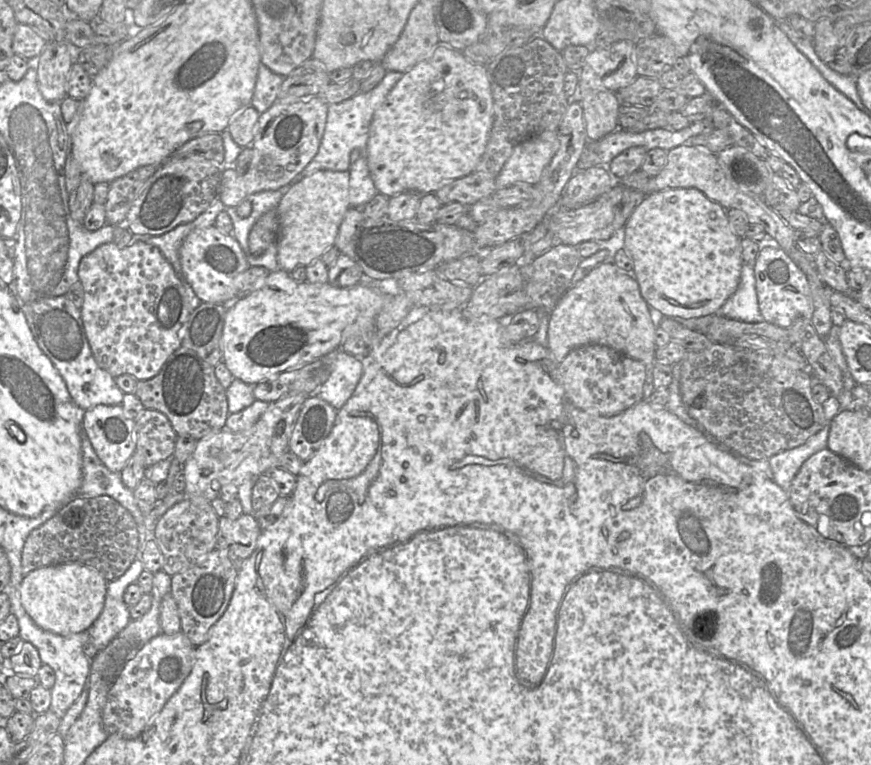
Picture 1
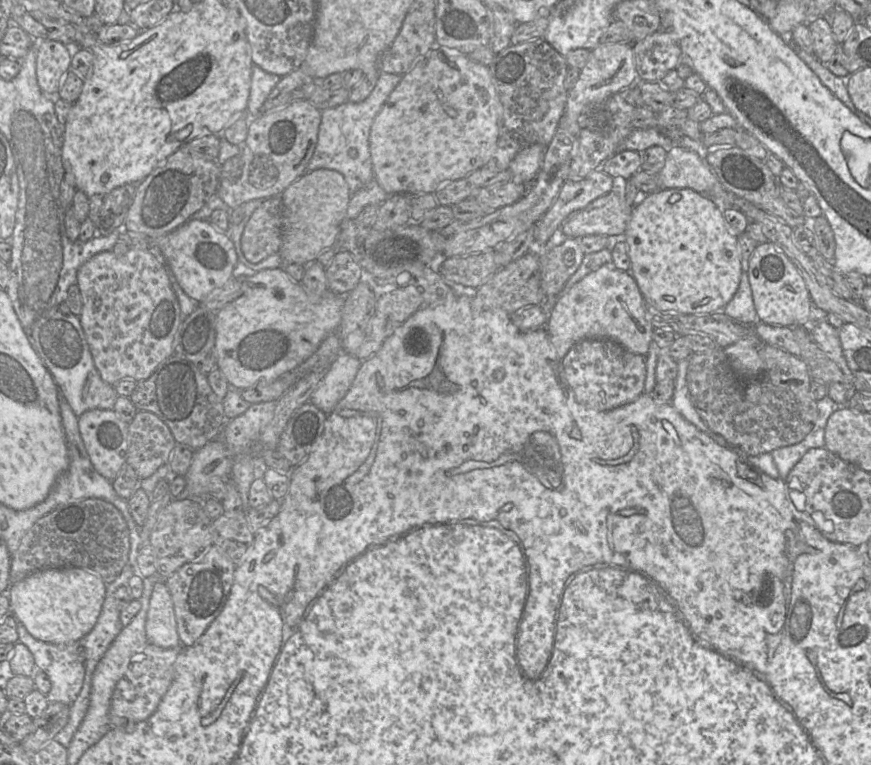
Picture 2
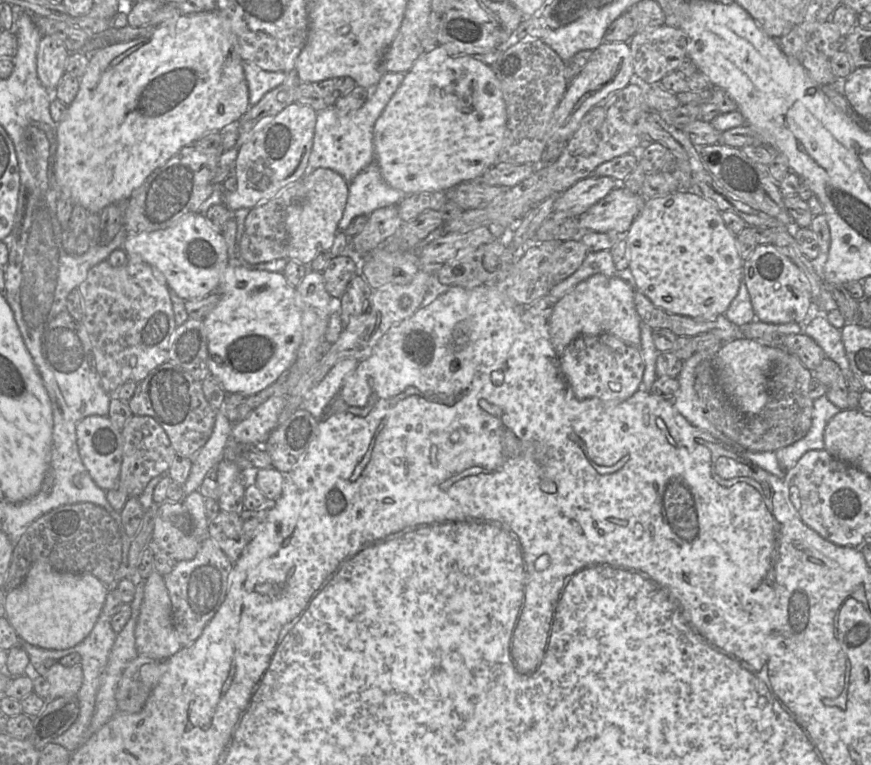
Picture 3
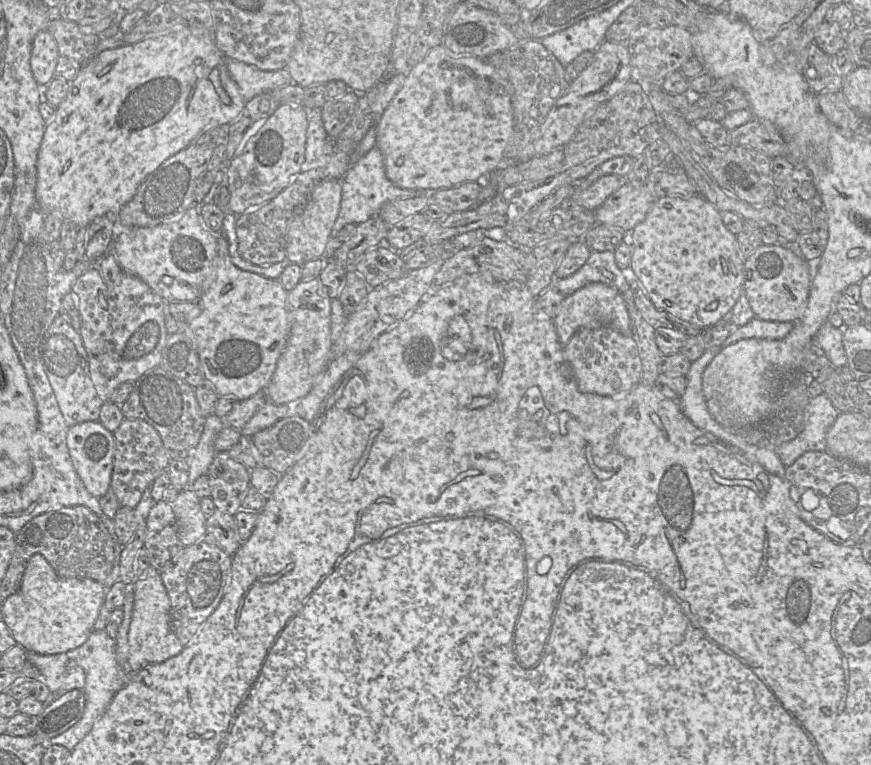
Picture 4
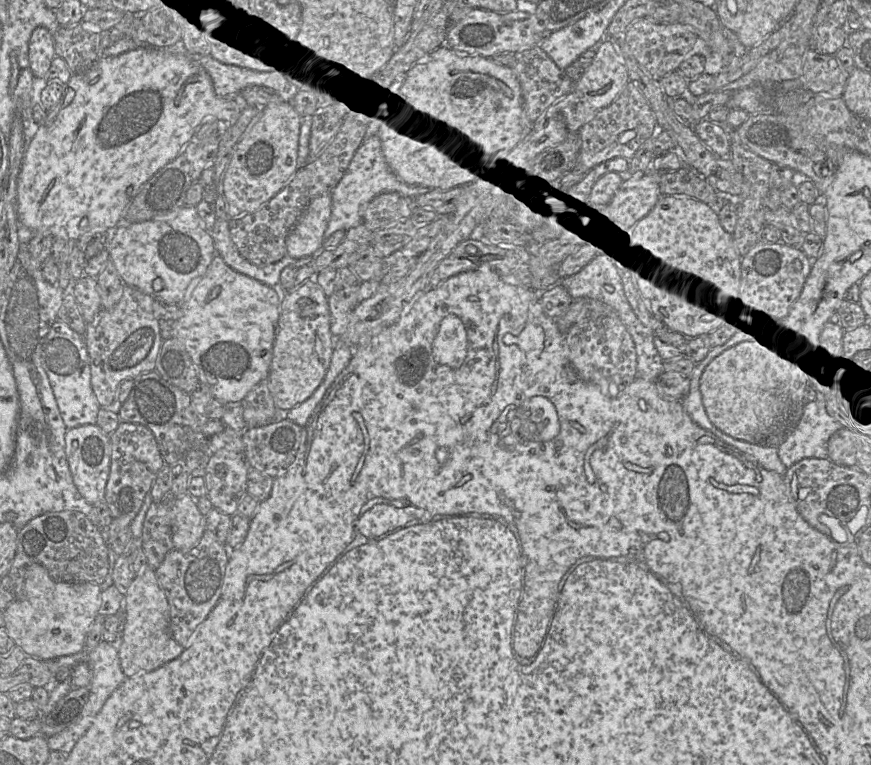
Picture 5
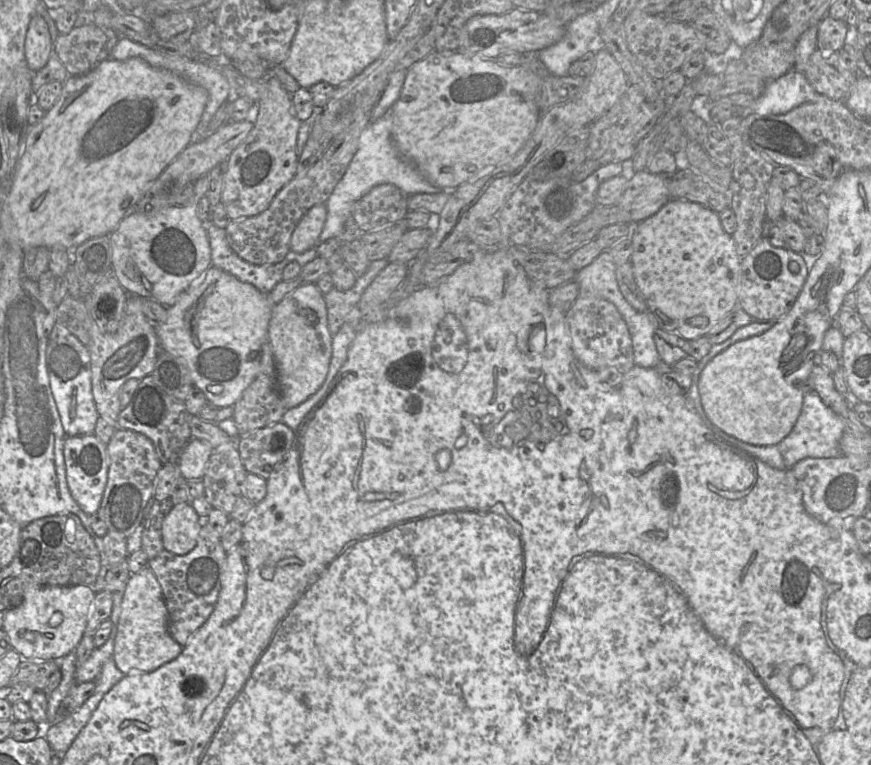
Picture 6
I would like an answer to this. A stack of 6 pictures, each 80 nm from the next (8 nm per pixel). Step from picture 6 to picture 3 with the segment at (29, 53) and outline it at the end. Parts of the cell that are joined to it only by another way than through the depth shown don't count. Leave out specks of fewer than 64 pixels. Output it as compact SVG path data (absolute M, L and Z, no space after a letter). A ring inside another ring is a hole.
M42 36L36 55L36 72L41 84L54 91L66 73L66 61L70 53L64 43L53 36Z

